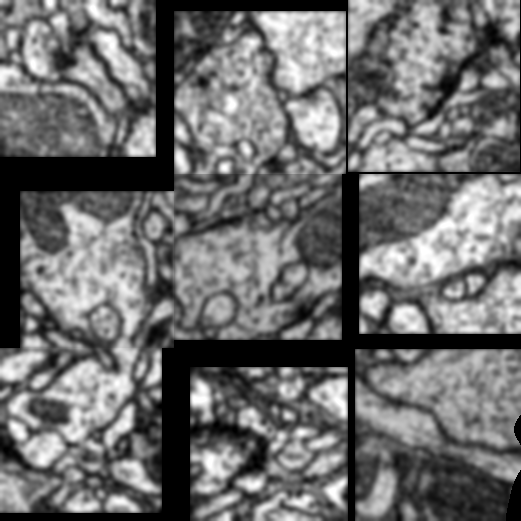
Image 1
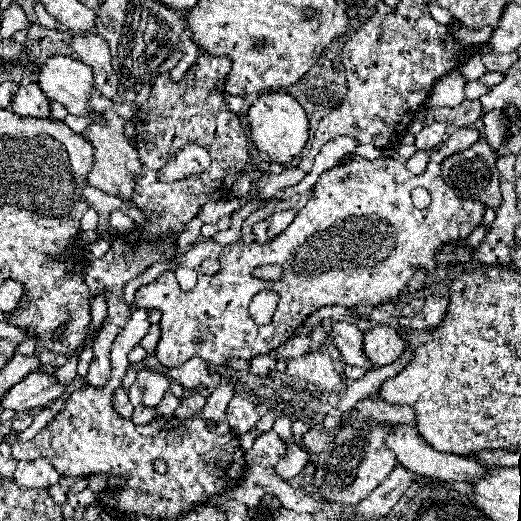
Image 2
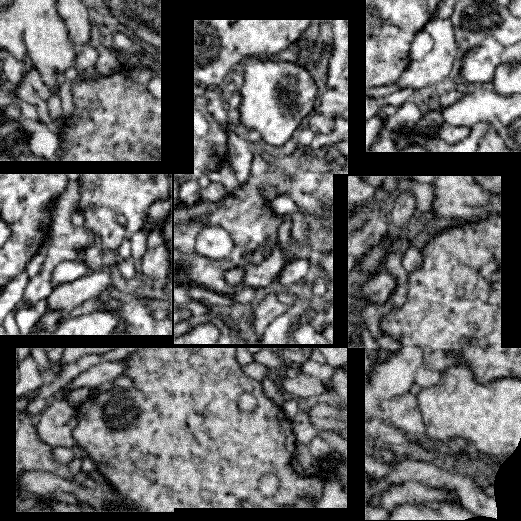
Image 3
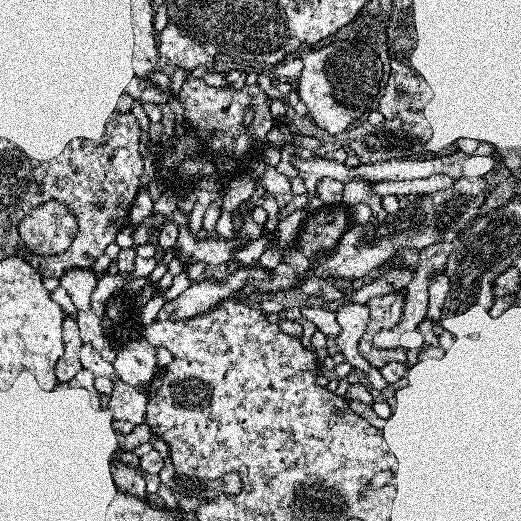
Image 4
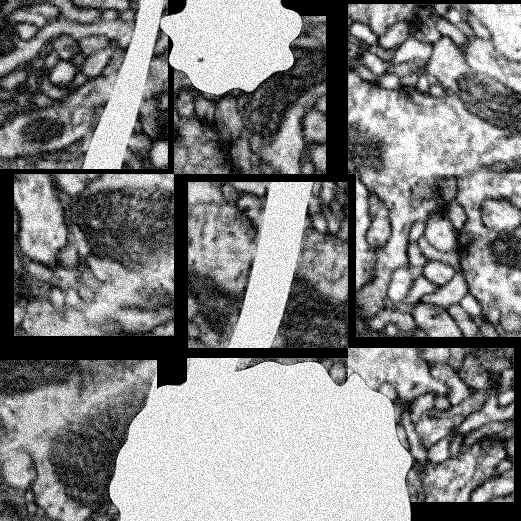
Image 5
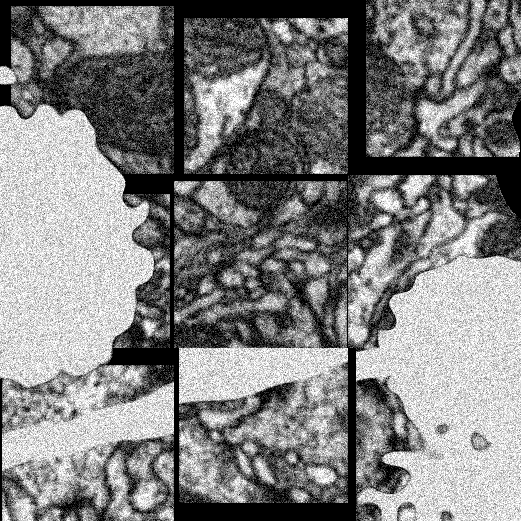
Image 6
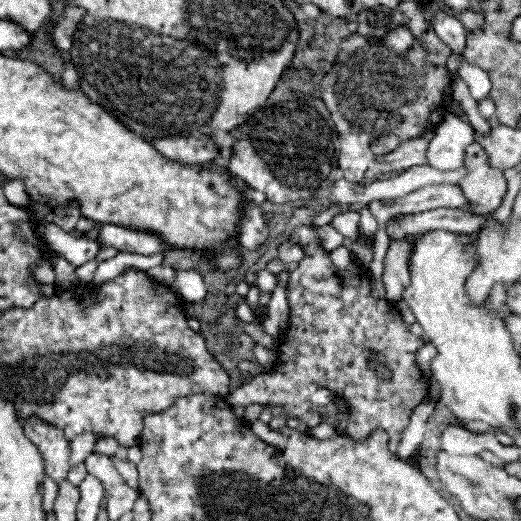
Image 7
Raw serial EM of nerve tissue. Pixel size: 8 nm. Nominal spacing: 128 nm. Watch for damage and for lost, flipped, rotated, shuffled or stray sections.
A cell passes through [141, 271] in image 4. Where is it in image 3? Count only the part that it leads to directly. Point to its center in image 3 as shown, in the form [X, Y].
[25, 319]

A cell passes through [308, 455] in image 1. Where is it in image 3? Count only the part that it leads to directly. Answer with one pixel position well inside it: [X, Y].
[304, 386]

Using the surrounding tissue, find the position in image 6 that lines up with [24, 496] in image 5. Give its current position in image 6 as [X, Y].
[199, 194]

